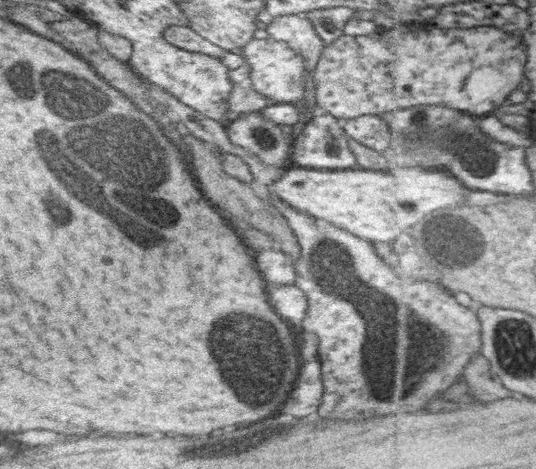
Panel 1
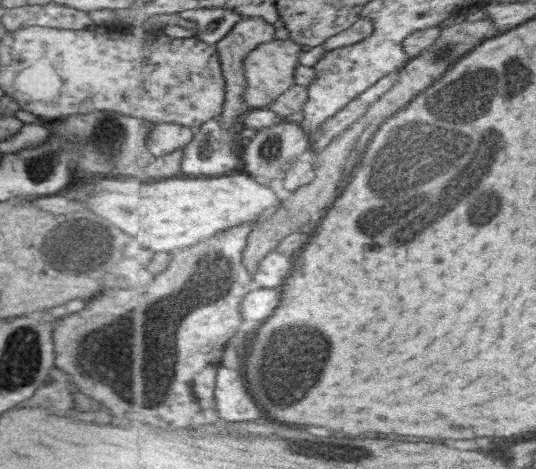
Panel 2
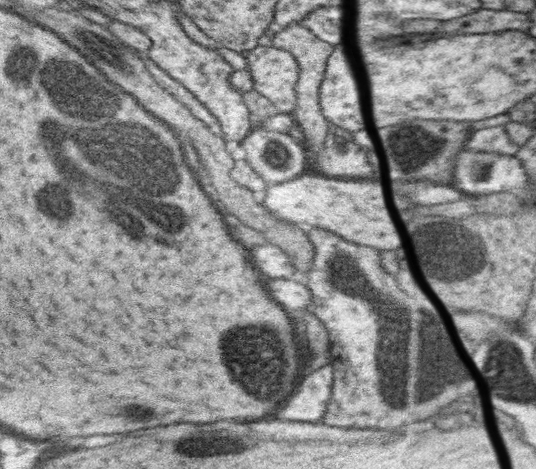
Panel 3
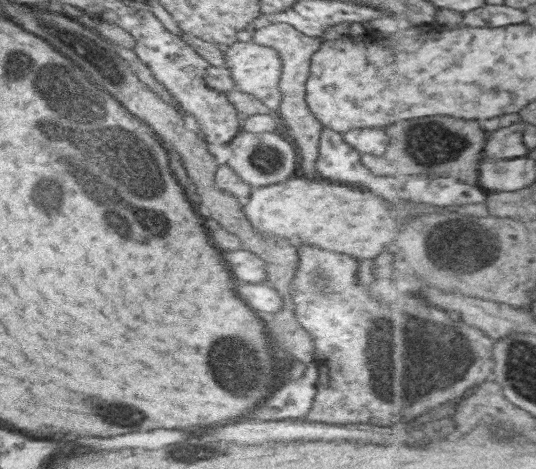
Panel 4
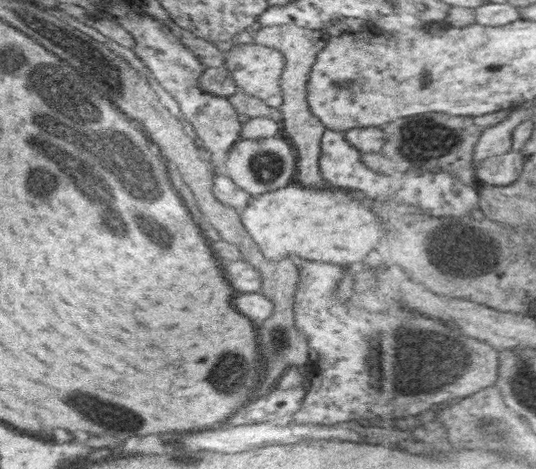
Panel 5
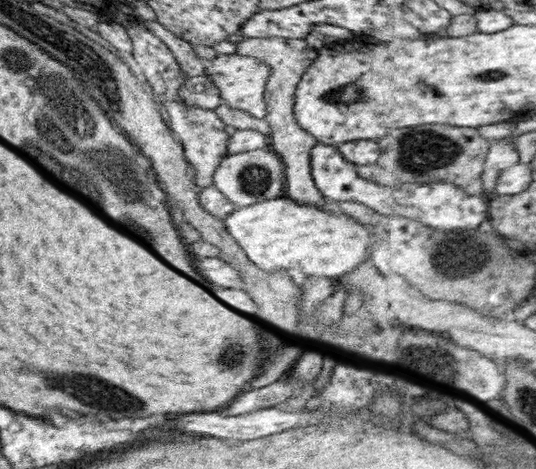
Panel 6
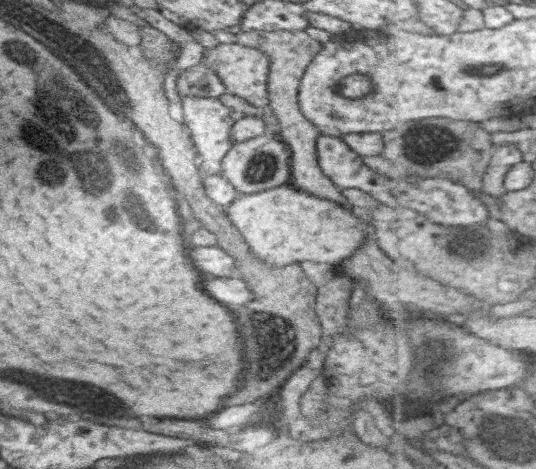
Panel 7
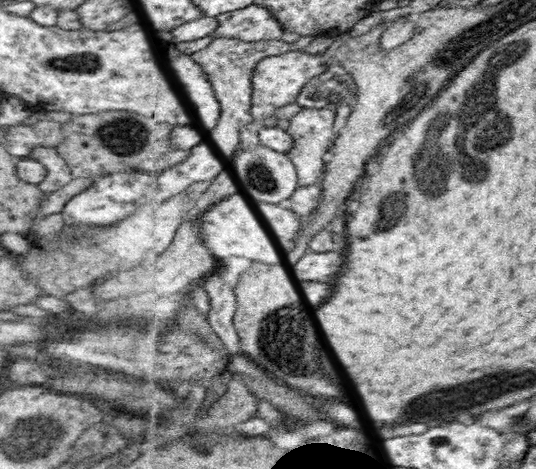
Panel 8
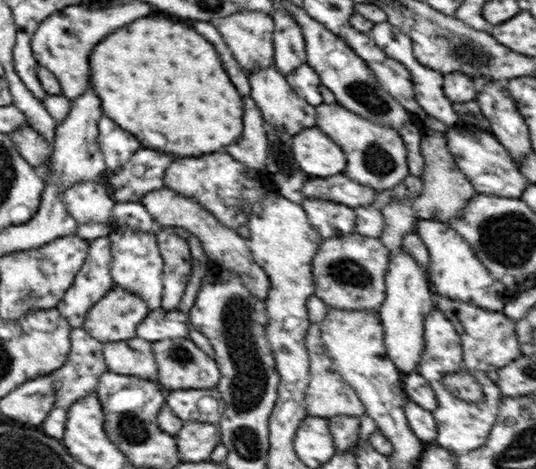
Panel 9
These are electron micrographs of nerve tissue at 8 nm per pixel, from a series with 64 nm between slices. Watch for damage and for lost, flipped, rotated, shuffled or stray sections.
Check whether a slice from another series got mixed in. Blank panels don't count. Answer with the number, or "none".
9

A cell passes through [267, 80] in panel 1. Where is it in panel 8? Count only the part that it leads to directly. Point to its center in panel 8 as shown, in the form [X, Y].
[277, 79]

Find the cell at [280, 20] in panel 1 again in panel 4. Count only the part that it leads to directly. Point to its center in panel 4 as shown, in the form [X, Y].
[296, 50]

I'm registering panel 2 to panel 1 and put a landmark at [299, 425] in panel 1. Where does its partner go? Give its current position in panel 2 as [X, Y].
[234, 429]

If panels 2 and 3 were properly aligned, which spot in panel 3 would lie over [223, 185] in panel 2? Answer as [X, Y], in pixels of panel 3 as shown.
[322, 185]

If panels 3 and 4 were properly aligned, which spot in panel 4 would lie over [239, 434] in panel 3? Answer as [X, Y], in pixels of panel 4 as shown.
[225, 439]

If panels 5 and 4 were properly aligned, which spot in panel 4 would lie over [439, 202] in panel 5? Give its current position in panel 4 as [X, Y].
[447, 203]

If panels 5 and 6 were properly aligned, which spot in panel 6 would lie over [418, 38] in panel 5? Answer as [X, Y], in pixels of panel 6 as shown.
[411, 47]

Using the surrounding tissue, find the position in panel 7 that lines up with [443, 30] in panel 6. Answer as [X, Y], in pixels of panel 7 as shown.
[446, 24]

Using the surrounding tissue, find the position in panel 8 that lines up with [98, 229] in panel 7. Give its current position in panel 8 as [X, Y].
[426, 234]

